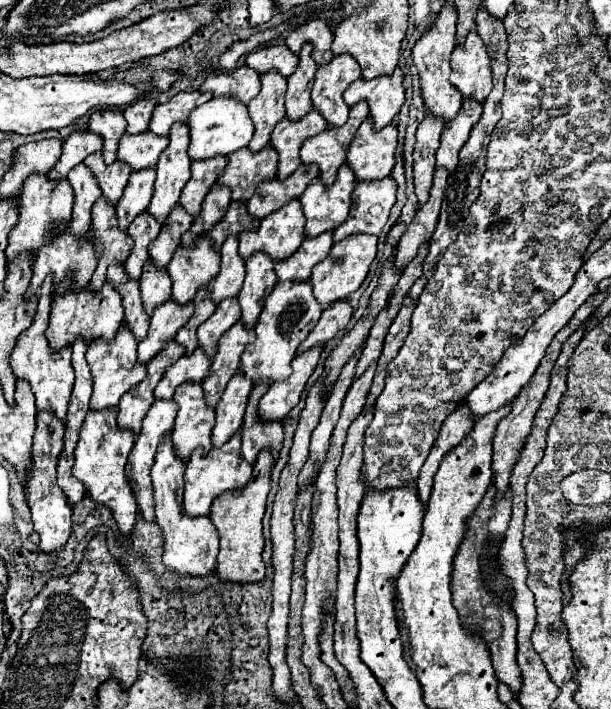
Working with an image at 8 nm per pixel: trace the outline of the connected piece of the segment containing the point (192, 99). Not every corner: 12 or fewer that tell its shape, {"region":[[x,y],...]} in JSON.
{"region":[[202,91],[178,93],[156,105],[150,131],[168,135],[176,121],[188,123],[198,105],[210,101]]}

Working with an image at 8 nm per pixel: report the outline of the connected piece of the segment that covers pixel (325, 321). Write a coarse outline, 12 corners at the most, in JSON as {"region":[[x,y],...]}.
{"region":[[348,301],[322,311],[298,353],[328,343],[352,317]]}

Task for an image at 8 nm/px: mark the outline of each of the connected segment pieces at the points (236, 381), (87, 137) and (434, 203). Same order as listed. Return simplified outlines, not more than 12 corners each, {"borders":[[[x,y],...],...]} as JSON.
{"borders":[[[242,369],[216,405],[214,447],[242,427],[252,381]],[[74,131],[64,141],[64,153],[48,173],[62,181],[90,153],[102,149],[102,137]],[[436,167],[430,199],[398,243],[394,265],[404,269],[432,237],[450,173]]]}

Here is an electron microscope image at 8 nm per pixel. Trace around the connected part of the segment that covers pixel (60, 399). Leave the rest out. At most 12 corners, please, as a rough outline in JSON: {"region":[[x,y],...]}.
{"region":[[52,277],[40,287],[32,327],[20,335],[12,371],[40,411],[66,421],[74,385],[70,347],[46,339]]}

